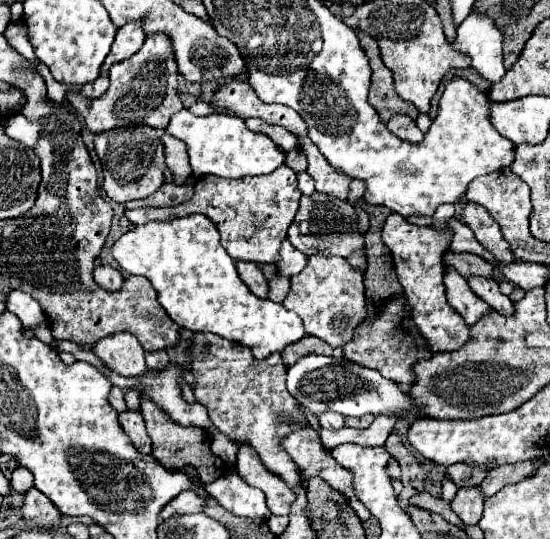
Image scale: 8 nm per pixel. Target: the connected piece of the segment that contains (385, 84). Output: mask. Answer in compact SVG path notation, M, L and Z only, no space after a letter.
M358 32L360 44L364 46L364 52L370 60L372 66L372 86L370 86L370 94L368 94L368 102L374 106L374 110L378 112L380 120L384 120L384 124L396 116L396 114L406 114L412 120L418 118L418 110L414 104L408 104L406 100L402 100L396 90L394 90L394 80L392 80L392 72L384 66L376 40L372 40L368 34Z

